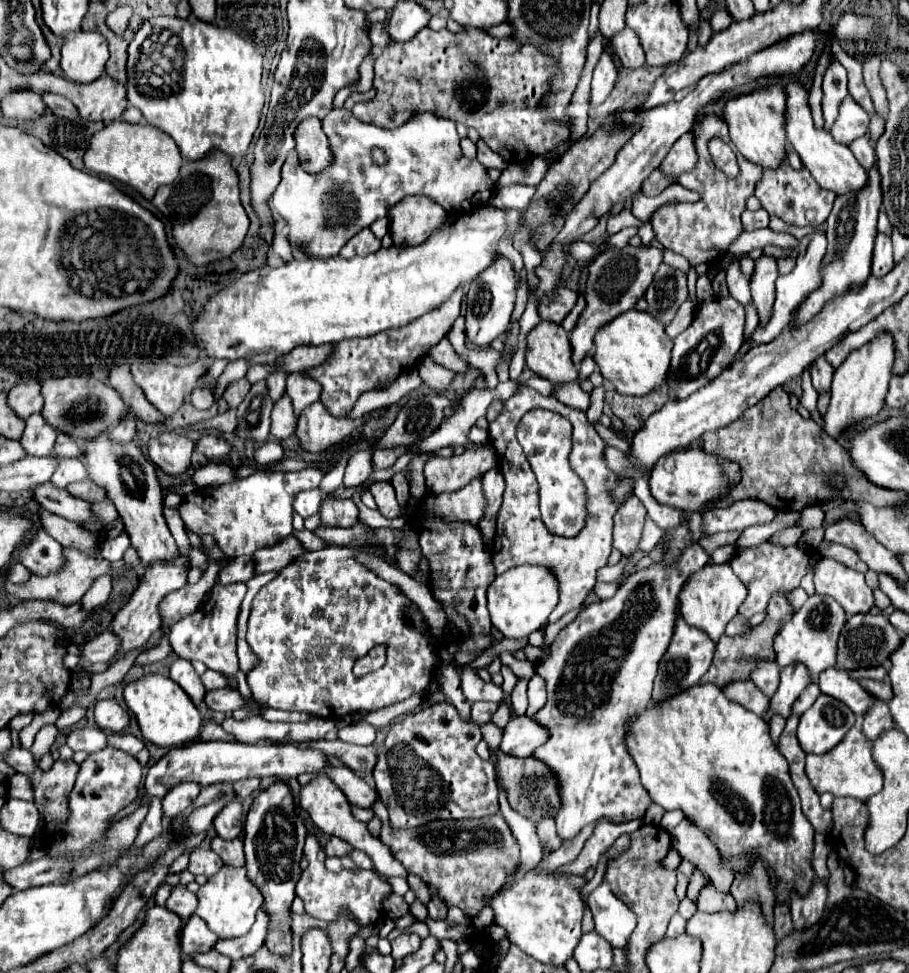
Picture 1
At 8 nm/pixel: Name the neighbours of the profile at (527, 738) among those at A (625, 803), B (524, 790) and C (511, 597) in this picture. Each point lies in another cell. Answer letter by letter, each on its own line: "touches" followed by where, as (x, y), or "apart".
A: touches (546, 728)
B: touches (510, 754)
C: apart

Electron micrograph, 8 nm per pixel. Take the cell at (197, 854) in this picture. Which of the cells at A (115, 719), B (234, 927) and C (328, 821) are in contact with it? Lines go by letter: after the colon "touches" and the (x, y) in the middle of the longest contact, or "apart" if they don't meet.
A: apart
B: touches (216, 871)
C: apart

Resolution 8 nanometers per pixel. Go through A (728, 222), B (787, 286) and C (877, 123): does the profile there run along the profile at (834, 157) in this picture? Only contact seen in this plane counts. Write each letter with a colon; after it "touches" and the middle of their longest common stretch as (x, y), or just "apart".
A: apart
B: apart
C: apart

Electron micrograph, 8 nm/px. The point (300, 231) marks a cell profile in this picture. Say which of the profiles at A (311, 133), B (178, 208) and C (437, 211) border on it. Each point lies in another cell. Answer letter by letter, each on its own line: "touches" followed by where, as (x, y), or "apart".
A: touches (329, 149)
B: apart
C: touches (421, 195)

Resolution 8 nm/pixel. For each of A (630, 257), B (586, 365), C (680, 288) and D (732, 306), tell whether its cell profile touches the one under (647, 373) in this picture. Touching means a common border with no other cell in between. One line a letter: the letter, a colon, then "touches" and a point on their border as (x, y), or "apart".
A: touches (608, 322)
B: touches (594, 360)
C: touches (655, 318)
D: touches (670, 361)

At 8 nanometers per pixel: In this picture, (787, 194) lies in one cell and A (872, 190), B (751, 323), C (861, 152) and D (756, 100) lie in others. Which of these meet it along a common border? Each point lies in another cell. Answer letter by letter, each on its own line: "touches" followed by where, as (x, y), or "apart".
A: touches (830, 211)
B: apart
C: apart
D: touches (774, 167)

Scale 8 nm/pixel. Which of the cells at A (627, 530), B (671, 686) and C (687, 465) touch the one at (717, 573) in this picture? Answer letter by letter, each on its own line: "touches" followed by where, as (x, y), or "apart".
A: apart
B: touches (692, 625)
C: apart

